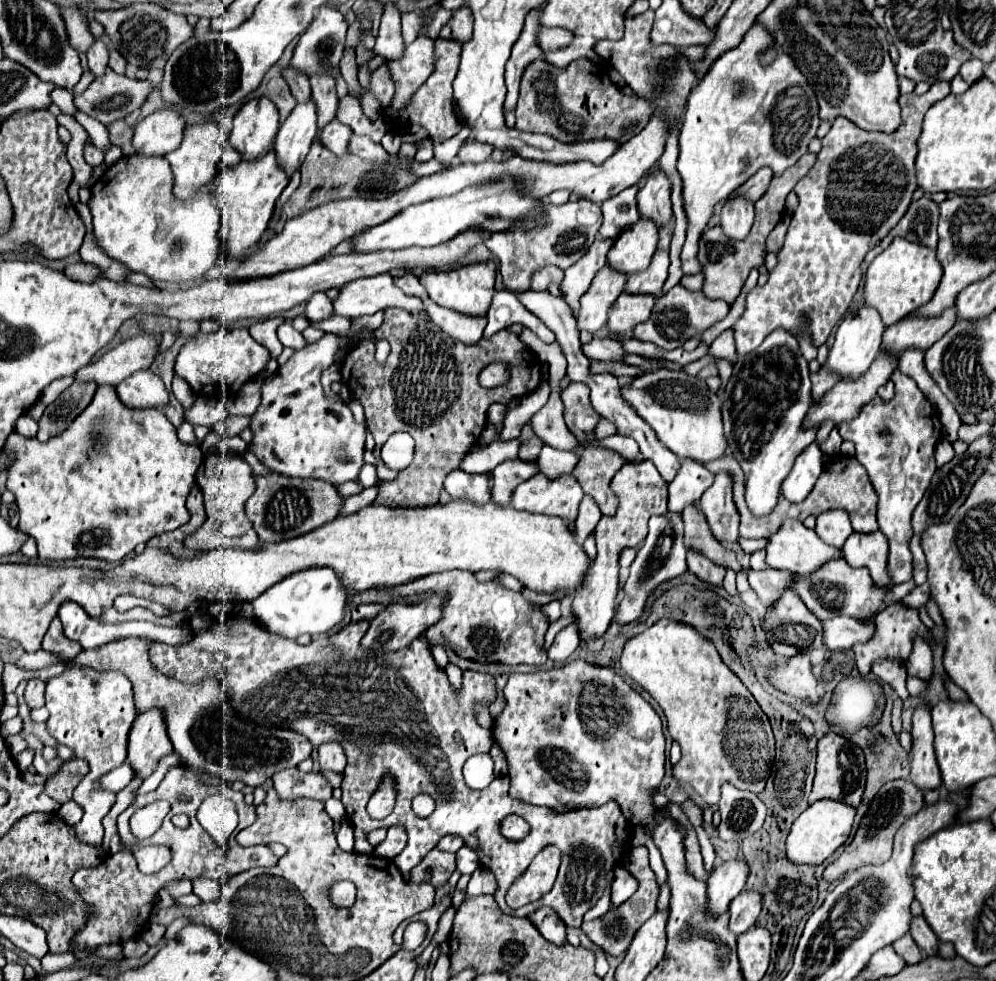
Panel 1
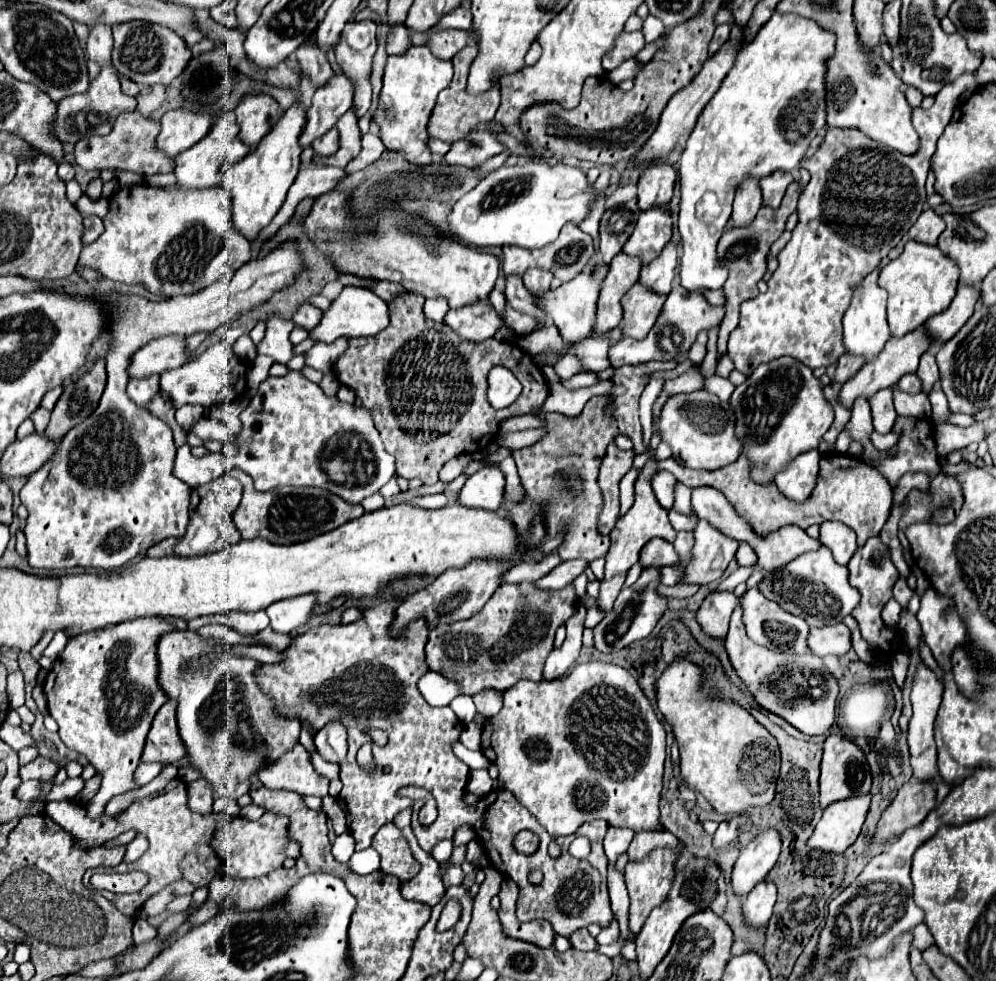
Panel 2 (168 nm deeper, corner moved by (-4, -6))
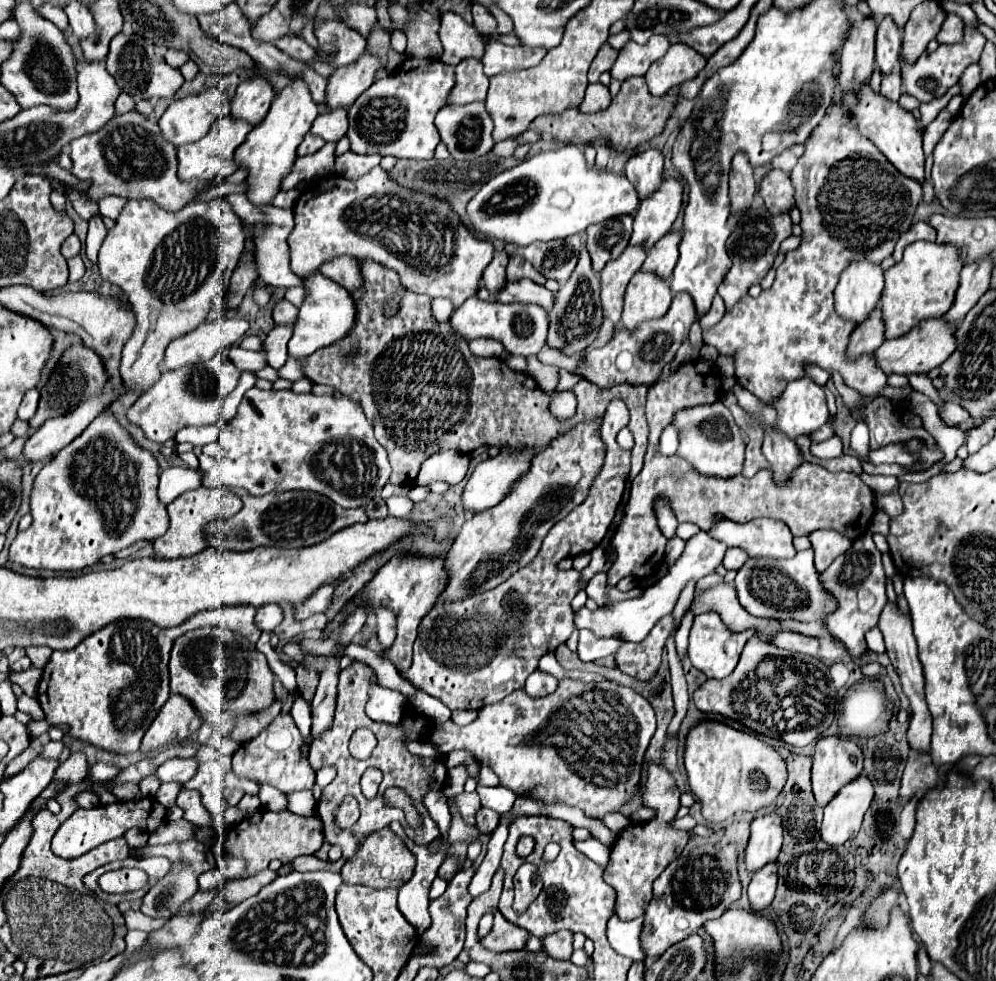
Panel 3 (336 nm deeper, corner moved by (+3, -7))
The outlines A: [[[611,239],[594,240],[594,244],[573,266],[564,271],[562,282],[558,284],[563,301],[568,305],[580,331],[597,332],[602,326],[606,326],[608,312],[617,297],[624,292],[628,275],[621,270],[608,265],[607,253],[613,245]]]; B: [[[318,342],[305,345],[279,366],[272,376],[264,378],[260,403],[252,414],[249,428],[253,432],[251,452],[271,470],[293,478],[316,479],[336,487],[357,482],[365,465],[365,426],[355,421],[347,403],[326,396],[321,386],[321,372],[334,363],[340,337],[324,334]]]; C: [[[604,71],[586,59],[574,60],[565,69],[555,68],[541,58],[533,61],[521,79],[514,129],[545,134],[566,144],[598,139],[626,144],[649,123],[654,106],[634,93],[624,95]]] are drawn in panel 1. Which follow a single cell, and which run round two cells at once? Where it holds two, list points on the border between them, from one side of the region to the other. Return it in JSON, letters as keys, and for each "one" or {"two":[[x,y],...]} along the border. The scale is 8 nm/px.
{"A":{"two":[[607,265],[604,265],[593,276],[590,285],[580,296],[576,317]]},"B":"one","C":"one"}

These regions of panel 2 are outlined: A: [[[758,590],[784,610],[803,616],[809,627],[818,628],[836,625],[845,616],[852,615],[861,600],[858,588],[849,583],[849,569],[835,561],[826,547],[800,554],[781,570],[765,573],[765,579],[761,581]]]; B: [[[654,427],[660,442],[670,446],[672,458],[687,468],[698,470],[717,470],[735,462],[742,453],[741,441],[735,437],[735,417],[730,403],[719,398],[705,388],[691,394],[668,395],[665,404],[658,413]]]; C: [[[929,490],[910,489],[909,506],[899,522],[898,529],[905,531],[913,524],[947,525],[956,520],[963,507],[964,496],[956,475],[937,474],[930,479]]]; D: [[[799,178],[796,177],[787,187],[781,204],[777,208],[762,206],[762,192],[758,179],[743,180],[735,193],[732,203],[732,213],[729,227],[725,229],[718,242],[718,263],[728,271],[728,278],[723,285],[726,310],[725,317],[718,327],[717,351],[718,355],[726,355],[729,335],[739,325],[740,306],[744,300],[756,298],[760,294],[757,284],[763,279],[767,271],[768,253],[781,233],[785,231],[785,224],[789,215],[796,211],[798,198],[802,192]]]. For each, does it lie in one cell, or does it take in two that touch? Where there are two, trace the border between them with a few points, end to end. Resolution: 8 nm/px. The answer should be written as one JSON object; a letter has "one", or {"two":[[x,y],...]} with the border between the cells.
{"A":"one","B":"one","C":"one","D":{"two":[[762,206],[747,225],[741,227],[729,226]]}}

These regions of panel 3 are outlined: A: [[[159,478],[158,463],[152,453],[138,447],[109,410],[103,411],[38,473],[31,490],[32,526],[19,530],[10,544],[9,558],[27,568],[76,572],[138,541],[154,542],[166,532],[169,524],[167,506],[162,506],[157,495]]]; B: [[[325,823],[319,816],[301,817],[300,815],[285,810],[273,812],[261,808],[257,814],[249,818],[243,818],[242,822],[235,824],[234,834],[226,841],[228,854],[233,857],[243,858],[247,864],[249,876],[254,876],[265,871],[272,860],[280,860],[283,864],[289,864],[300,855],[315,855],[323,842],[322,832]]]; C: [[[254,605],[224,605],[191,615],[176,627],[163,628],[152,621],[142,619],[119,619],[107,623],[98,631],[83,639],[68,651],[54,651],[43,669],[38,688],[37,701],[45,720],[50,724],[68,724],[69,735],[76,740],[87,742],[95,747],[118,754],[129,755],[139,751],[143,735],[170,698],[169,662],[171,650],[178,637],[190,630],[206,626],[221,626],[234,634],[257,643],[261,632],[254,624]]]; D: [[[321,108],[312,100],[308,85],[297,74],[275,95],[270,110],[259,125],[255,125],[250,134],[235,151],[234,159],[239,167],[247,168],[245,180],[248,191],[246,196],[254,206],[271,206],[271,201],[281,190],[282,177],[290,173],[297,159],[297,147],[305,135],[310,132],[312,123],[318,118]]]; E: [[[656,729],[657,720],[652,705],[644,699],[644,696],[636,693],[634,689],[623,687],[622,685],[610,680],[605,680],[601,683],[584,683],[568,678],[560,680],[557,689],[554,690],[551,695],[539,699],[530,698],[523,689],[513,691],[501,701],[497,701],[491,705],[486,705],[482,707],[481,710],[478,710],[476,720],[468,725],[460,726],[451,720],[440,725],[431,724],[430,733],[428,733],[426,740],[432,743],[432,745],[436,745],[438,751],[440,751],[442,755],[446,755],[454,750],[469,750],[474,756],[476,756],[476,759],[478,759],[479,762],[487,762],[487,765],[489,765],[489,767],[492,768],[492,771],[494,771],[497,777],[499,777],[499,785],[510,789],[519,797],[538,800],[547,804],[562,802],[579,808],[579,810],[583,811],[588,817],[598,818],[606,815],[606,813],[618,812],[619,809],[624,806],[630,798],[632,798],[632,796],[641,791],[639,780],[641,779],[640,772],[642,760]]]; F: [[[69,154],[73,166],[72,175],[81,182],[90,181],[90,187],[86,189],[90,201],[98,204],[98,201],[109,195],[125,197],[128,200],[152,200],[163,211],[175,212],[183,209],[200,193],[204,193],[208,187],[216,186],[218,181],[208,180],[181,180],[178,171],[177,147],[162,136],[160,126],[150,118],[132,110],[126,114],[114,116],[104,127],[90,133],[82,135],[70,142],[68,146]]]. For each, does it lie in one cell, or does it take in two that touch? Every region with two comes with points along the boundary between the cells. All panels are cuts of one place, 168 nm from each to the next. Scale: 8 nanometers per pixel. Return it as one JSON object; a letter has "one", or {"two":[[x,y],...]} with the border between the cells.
{"A":"one","B":"one","C":"one","D":"one","E":"one","F":"one"}

